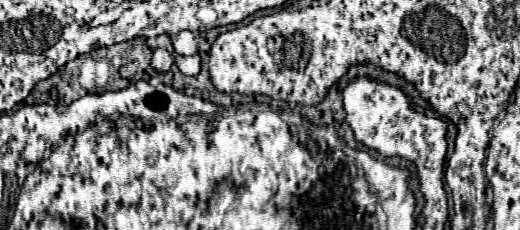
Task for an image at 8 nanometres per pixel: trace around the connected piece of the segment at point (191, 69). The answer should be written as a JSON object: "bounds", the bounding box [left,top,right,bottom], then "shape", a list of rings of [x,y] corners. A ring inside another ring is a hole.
{"bounds":[176,55,200,75],"shape":[[[200,55],[192,57],[176,57],[176,65],[184,75],[198,75],[200,73]]]}

